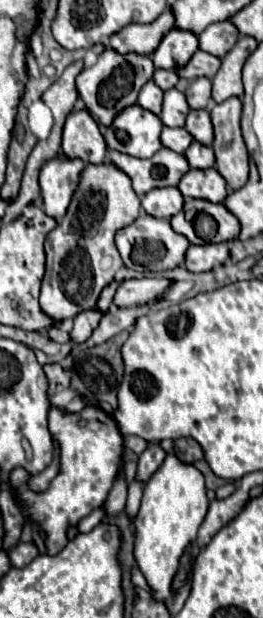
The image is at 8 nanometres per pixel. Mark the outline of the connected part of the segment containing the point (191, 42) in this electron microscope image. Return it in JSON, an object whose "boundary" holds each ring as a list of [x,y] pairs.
{"boundary":[[[174,27],[162,37],[162,43],[156,47],[152,55],[152,61],[160,69],[176,71],[178,67],[186,65],[186,61],[194,55],[196,49],[198,49],[196,35],[192,31],[178,31],[178,27]]]}

